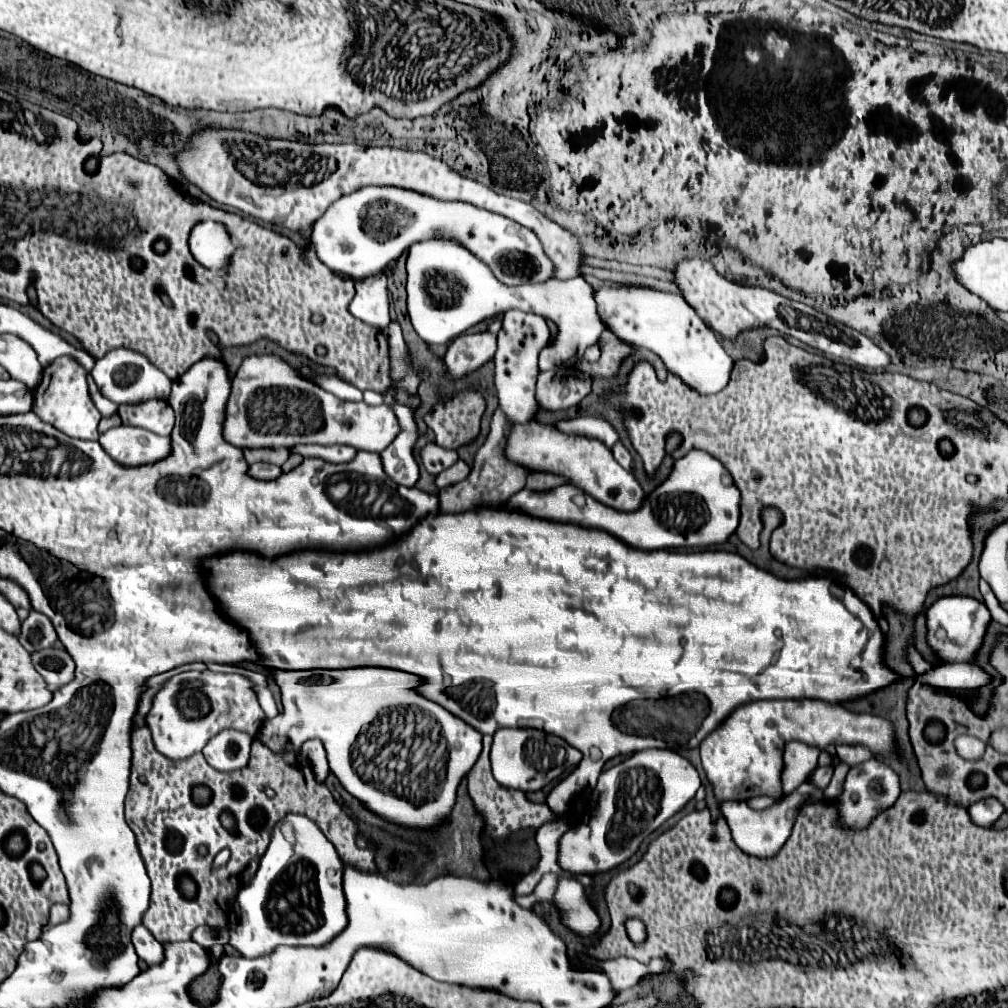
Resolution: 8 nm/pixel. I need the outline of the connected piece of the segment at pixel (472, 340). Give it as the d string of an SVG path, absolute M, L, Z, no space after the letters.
M491 331L467 333L455 339L445 353L445 365L451 377L463 377L493 359L497 351L497 335Z

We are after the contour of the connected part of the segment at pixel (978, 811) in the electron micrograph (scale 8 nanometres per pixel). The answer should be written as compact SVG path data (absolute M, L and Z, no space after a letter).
M983 799L979 803L975 803L973 807L967 809L971 819L975 819L975 823L979 823L981 827L991 827L1003 813L1005 813L1005 807L997 801L997 799Z

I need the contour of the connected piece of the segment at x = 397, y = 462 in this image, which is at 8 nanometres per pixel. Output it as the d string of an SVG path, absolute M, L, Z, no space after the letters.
M393 393L385 395L385 405L393 407L393 411L399 415L403 433L395 439L395 443L391 443L383 453L381 453L381 463L383 469L389 473L389 477L399 483L399 485L407 485L413 487L417 477L419 477L419 465L413 457L413 445L417 441L417 425L413 421L413 409L409 407L401 407L393 401Z

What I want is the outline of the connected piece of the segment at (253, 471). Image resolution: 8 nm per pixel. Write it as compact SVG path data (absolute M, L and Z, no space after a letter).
M253 463L249 465L248 475L255 479L277 479L281 473L281 467L271 465L271 463Z

